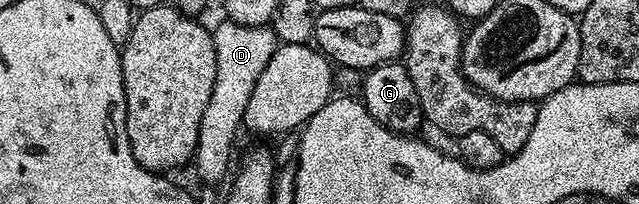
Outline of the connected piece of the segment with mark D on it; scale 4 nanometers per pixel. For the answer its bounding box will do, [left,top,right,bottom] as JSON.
[192,20,278,184]

